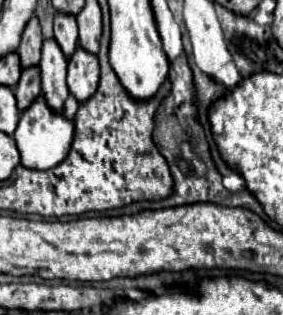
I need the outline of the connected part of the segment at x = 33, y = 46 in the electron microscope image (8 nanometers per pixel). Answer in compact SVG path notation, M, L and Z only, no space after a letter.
M32 16L30 22L26 24L26 30L22 34L22 42L18 46L18 54L22 60L22 68L28 66L36 66L40 62L40 50L42 50L42 32L40 32L40 24L38 18Z

